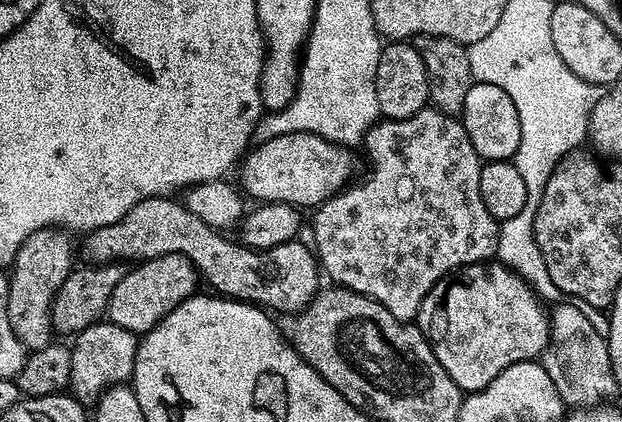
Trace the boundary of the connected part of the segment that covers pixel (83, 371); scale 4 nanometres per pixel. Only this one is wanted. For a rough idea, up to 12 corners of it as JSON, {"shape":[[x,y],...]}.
{"shape":[[101,319],[75,334],[71,392],[92,403],[134,371],[137,334]]}

